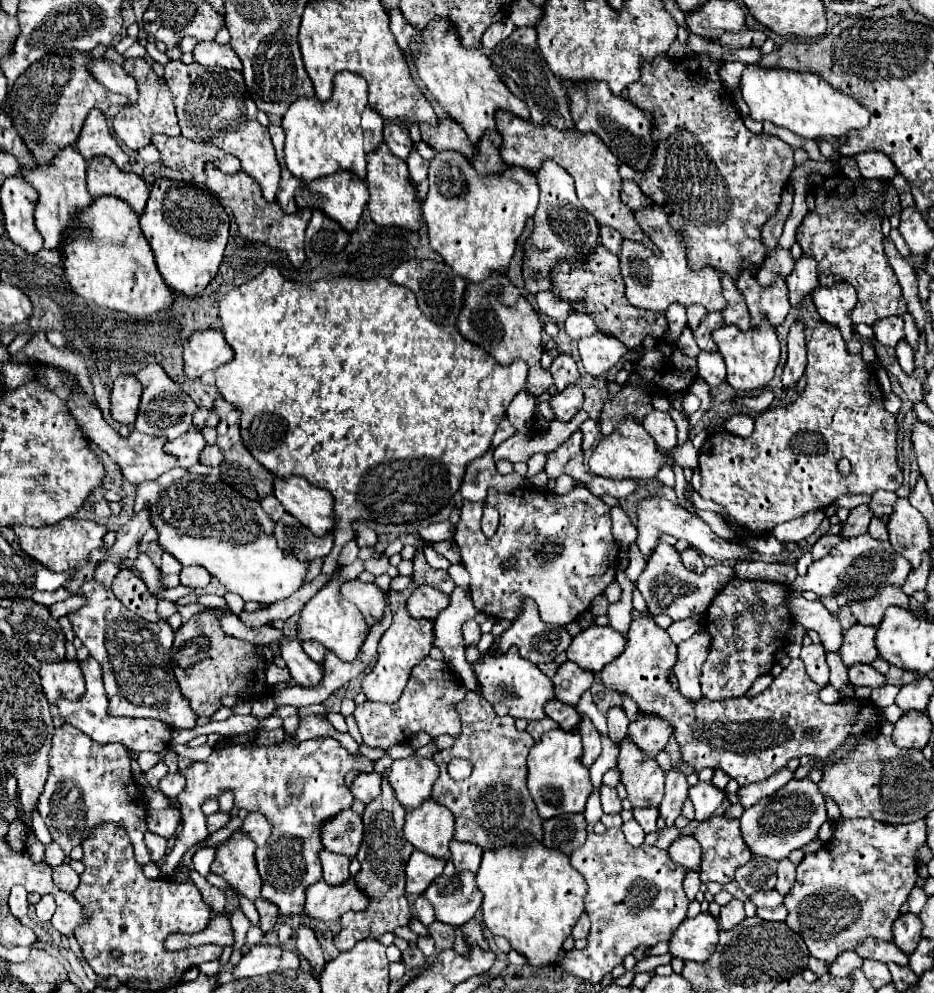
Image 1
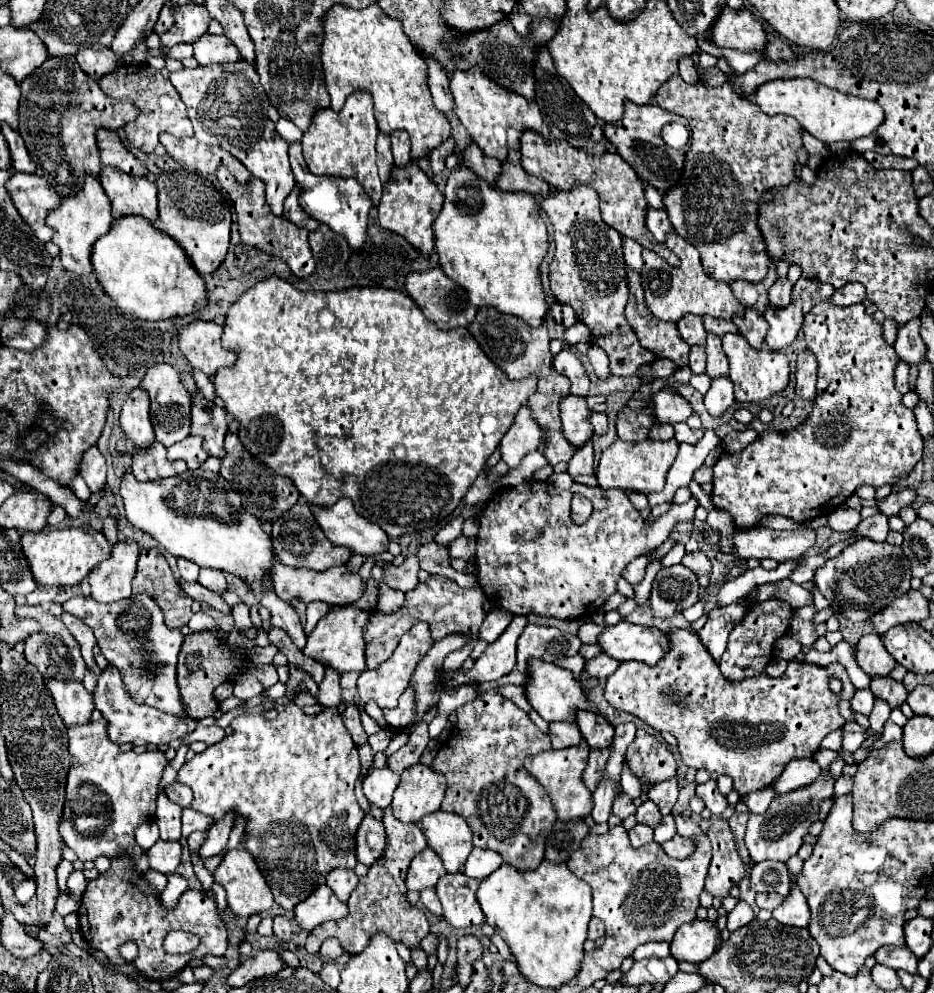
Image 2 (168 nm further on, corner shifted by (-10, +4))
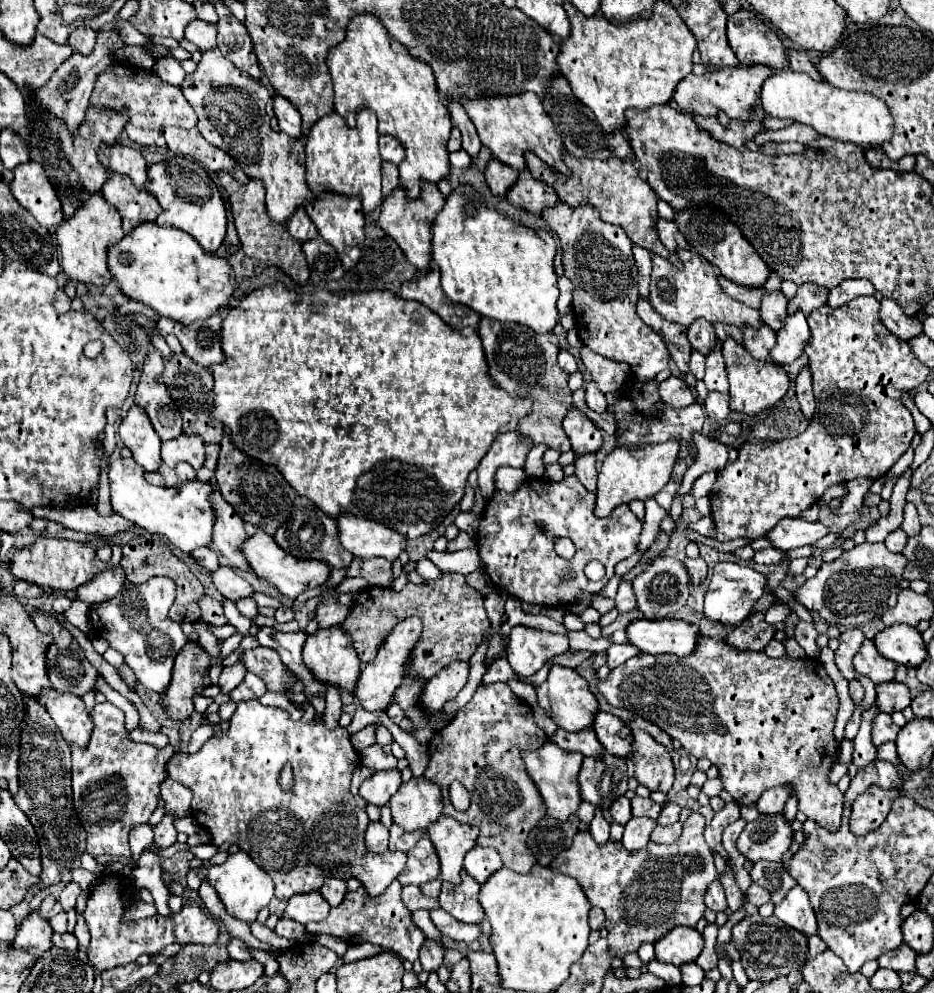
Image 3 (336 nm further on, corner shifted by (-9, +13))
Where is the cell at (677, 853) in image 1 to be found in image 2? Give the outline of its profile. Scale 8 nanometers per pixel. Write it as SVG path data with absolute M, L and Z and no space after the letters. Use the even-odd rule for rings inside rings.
M677 834L677 836L673 836L671 840L663 842L661 848L667 852L667 856L683 860L683 858L687 858L687 856L695 850L695 844L693 844L689 838L683 838L683 836Z

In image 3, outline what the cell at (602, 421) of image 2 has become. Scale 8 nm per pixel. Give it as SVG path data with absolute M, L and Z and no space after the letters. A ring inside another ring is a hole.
M594 383L586 385L586 405L588 405L588 409L590 409L590 411L596 411L596 413L606 413L608 403L606 403L604 395L598 391L598 387L596 387Z

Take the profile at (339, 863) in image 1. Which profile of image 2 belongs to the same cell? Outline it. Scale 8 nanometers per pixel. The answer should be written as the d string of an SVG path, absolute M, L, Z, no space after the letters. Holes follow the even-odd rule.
M337 868L335 872L329 872L327 874L327 886L335 892L335 896L341 900L341 902L347 902L351 892L355 890L359 878L355 876L353 870L343 870L343 868Z

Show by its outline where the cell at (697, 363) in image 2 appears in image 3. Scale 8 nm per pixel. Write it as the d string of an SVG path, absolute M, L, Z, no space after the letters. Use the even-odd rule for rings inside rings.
M696 349L692 351L692 357L690 357L690 371L694 373L696 379L704 377L704 355Z

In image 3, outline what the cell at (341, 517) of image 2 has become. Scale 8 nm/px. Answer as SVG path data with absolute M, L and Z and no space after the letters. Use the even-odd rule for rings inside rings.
M342 513L338 519L340 543L346 551L362 559L386 557L390 561L398 559L400 551L406 547L406 539L396 531L382 527L372 519L362 519L350 513Z

